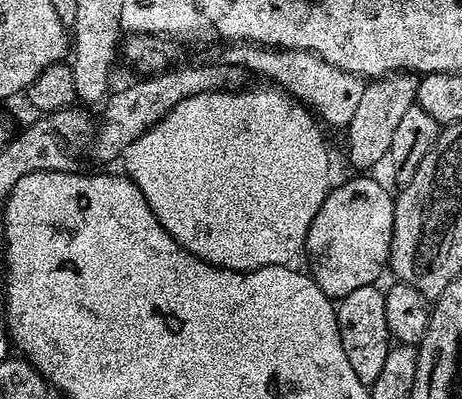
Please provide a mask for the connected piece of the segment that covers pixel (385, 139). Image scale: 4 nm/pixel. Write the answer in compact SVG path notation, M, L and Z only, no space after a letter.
M394 71L391 75L383 75L379 79L370 79L363 89L363 97L356 107L355 117L347 126L349 133L349 163L353 167L373 167L384 160L391 149L391 137L403 113L417 101L416 74L407 71Z

